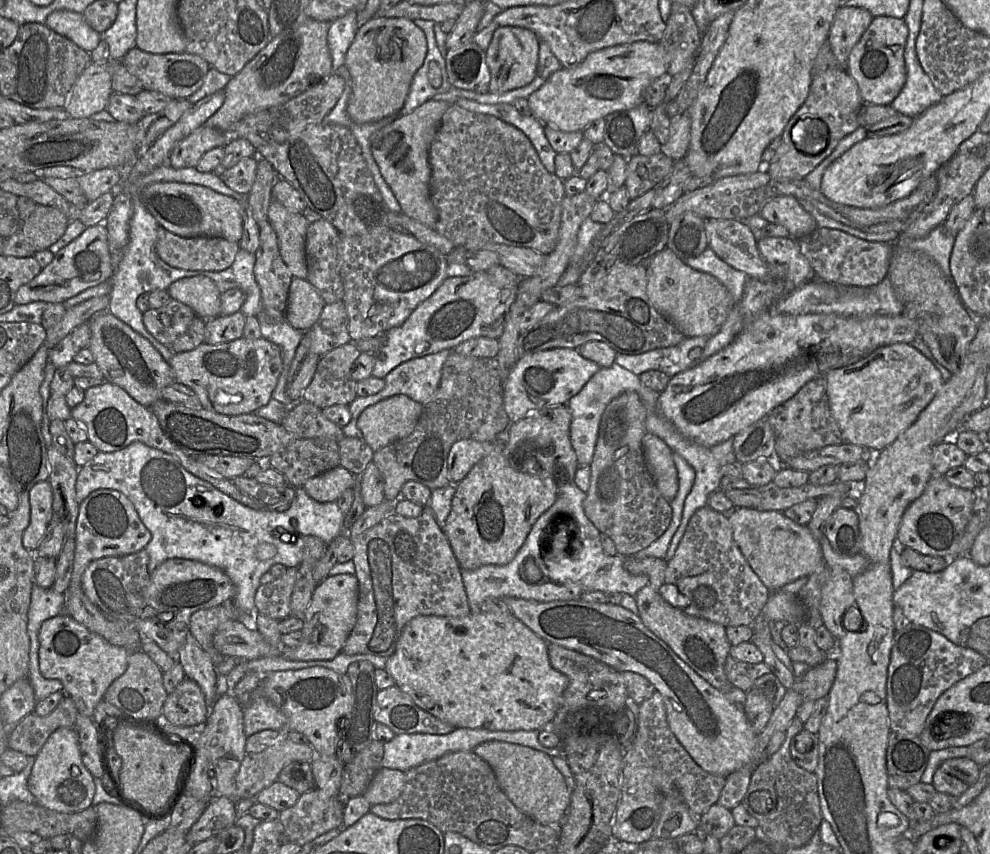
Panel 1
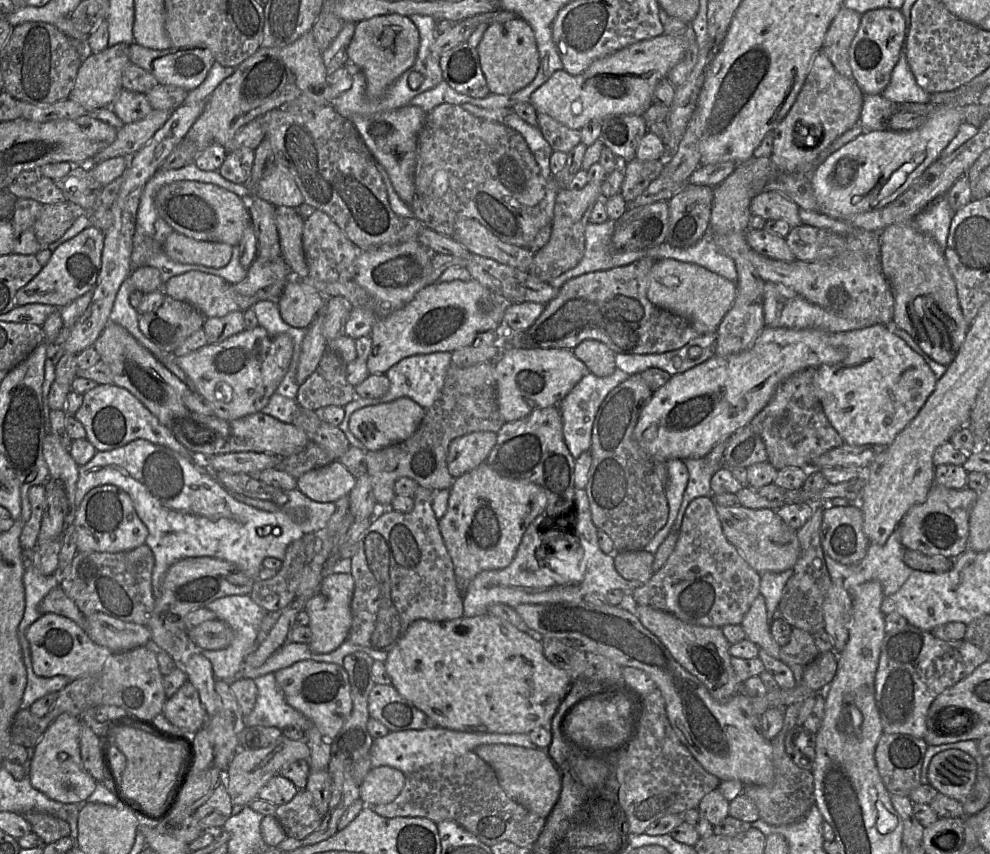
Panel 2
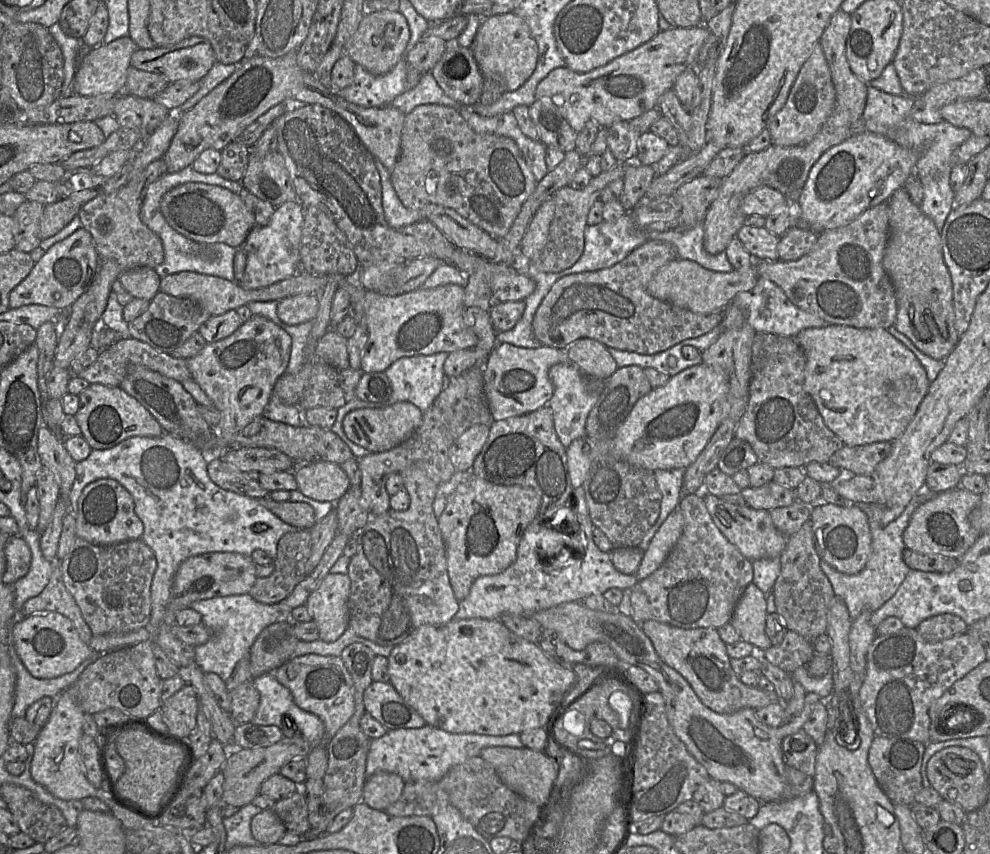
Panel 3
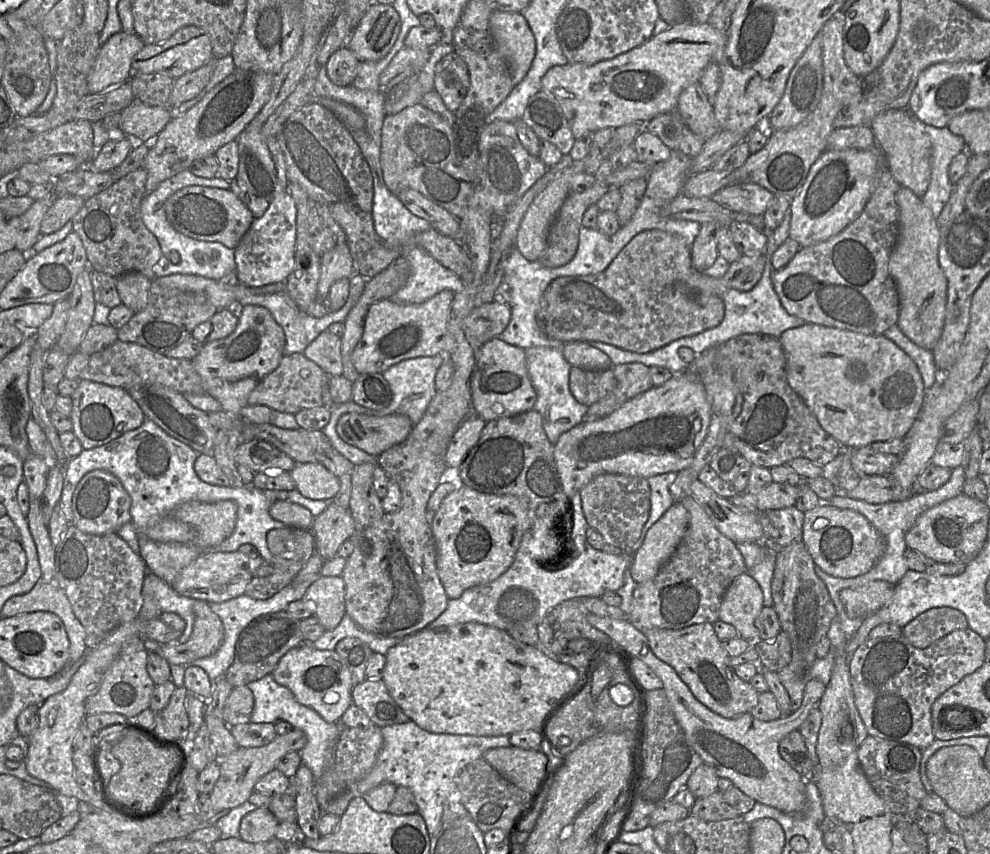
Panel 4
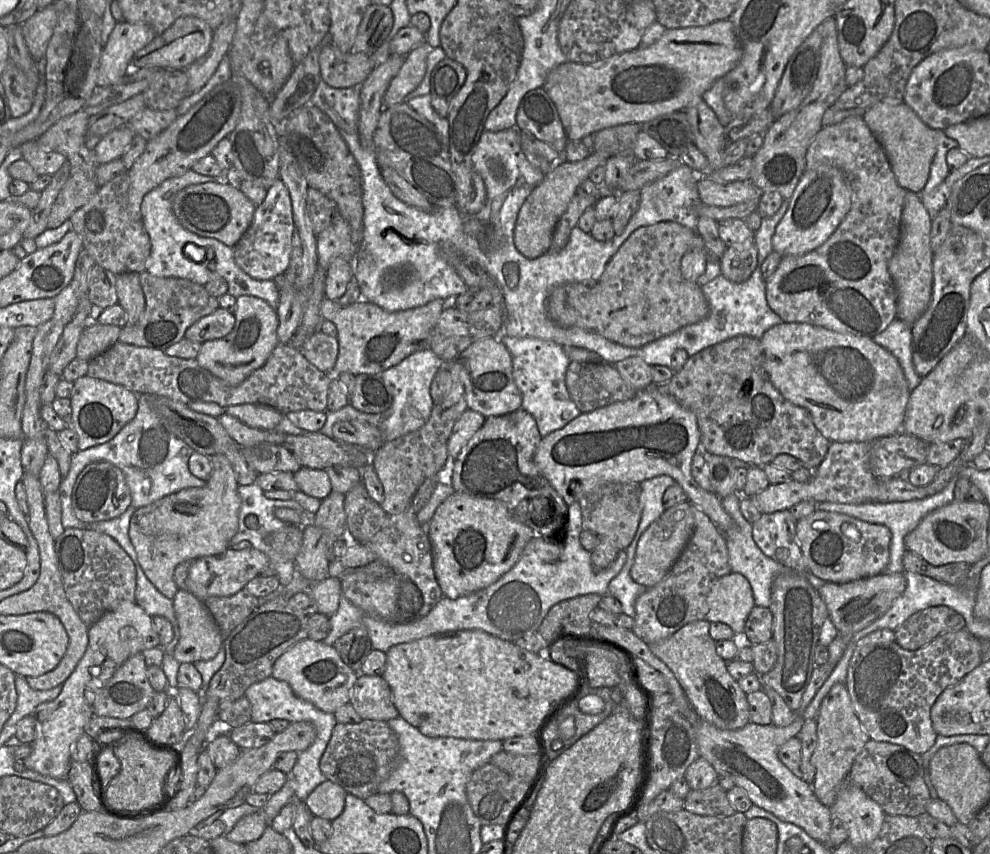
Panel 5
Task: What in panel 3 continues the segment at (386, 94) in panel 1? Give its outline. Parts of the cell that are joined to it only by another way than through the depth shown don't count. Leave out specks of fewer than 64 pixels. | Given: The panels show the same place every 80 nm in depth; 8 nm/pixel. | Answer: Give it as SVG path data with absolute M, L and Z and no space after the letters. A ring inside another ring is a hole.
M382 10L365 13L357 30L344 45L345 53L374 75L391 71L405 57L410 40L410 30L404 15L399 11Z

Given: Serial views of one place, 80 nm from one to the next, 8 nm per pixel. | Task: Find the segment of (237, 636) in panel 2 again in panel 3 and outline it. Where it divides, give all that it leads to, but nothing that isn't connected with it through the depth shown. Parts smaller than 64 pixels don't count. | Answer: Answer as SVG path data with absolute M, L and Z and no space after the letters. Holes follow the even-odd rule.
M250 594L196 601L190 608L201 615L200 624L203 624L211 635L206 644L195 647L194 663L204 673L215 673L224 681L232 675L237 663L245 656L249 656L250 648L267 626L290 619L282 615L279 604L263 604L253 599Z

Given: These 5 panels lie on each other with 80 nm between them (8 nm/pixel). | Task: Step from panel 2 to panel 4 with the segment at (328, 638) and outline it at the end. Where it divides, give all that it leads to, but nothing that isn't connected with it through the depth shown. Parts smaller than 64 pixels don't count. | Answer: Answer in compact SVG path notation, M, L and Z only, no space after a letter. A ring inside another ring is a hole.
M319 576L308 588L304 599L313 604L314 615L326 631L335 629L346 614L342 576Z

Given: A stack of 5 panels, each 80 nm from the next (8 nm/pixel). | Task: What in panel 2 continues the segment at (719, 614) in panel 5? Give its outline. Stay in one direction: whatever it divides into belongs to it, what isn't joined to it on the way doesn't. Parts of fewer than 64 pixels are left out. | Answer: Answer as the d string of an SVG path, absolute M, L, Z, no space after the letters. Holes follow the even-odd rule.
M758 595L750 609L744 616L741 626L746 634L746 639L764 649L773 658L780 659L780 646L770 633L769 619L763 595Z

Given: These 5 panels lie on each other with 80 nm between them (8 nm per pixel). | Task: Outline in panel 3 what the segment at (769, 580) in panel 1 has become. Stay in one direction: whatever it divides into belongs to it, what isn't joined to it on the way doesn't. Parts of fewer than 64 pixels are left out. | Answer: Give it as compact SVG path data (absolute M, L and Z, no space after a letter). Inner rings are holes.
M706 493L703 499L717 528L748 560L780 557L787 544L787 537L775 527L769 511L730 504L710 493Z

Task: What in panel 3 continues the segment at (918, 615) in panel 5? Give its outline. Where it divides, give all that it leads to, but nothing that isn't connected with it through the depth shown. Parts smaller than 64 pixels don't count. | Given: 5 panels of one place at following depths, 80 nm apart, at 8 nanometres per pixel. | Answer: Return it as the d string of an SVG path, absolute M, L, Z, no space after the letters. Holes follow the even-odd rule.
M944 613L922 621L915 629L928 643L936 643L967 632L968 625L960 617Z

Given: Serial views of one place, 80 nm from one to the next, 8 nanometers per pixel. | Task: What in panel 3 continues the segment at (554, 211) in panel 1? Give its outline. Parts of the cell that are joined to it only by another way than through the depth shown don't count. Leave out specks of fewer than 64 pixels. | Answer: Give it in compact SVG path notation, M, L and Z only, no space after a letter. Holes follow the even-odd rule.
M437 104L419 105L406 114L401 132L401 153L394 168L390 171L390 179L398 198L408 209L421 213L422 209L428 204L437 204L450 208L489 233L495 239L500 239L508 233L523 203L534 192L538 183L512 138L495 134L477 133L469 126L458 108Z

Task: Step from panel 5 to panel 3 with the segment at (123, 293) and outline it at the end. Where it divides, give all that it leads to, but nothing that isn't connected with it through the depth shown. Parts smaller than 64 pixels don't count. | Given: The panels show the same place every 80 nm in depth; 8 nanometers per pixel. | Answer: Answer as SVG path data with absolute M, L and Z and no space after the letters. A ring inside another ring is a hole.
M138 267L123 271L118 281L133 298L150 301L160 291L161 277L154 268Z

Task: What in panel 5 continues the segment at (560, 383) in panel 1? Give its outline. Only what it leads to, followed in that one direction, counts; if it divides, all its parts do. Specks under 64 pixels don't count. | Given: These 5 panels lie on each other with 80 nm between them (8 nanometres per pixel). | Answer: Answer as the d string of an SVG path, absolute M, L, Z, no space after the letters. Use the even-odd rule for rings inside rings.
M497 337L485 338L467 347L460 355L460 378L465 387L468 408L486 418L511 413L522 408L522 394L513 377L512 356Z

